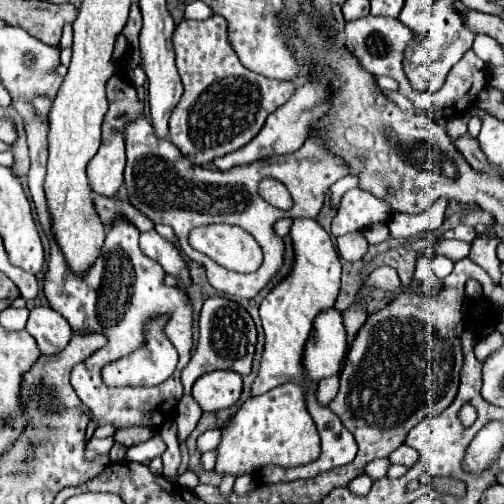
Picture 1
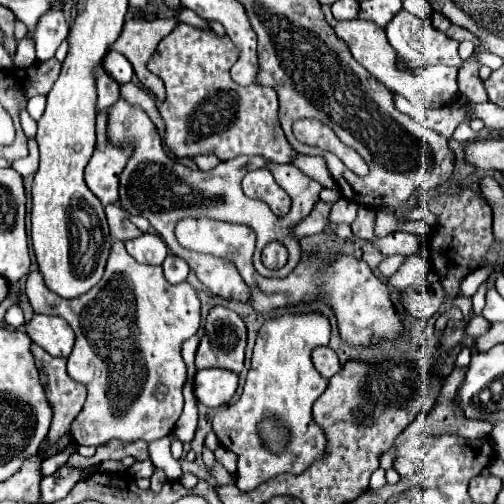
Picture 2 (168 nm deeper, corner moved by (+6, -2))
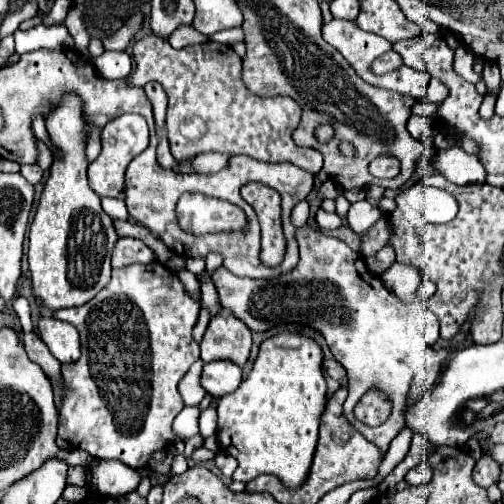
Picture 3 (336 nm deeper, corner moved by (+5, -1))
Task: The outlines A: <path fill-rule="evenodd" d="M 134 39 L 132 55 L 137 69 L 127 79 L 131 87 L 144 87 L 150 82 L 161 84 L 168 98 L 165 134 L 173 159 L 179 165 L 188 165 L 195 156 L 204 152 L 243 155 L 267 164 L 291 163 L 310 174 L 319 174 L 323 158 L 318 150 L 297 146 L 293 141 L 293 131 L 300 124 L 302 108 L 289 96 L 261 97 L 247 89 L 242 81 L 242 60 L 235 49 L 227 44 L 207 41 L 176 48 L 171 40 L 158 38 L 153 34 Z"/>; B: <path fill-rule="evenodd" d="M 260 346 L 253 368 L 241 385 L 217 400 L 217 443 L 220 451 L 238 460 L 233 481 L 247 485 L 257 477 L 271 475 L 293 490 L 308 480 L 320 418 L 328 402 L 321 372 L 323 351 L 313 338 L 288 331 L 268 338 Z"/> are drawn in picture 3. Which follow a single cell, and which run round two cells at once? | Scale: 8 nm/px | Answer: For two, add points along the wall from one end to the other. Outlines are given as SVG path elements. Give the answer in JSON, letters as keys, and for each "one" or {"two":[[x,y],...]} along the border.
{"A":"one","B":"one"}

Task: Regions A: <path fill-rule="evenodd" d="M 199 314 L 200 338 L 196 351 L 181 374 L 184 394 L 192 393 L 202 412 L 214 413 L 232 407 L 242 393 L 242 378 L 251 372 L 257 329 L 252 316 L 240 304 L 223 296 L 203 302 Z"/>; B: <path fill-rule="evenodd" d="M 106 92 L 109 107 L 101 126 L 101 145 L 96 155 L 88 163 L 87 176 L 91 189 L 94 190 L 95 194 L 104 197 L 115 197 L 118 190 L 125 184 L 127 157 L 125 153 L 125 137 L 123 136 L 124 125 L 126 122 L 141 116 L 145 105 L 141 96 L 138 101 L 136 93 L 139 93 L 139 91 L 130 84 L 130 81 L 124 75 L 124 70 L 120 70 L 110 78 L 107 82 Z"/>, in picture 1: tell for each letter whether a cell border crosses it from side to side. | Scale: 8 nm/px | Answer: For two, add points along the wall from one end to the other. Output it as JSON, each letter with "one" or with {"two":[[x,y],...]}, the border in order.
{"A":{"two":[[242,376],[238,372],[228,369],[211,370],[202,374],[193,383],[191,391]]},"B":"one"}

